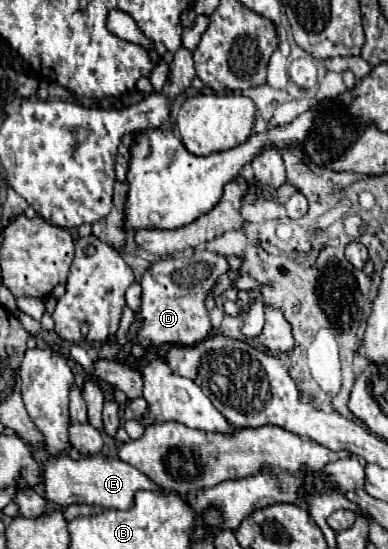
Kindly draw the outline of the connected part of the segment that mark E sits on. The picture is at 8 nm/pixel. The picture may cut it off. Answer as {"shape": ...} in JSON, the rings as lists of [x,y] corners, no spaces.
{"shape":[[[65,454],[57,456],[57,458],[49,458],[45,462],[45,470],[43,470],[43,484],[45,484],[45,498],[59,506],[85,502],[85,504],[115,508],[115,510],[129,510],[133,506],[135,492],[139,492],[139,490],[163,492],[149,476],[145,476],[131,464],[127,464],[119,458],[101,456],[101,454],[85,456],[81,460],[71,460]]]}

